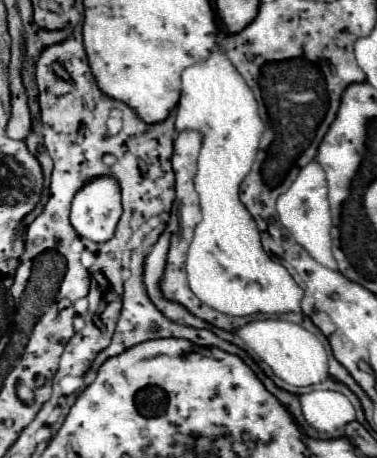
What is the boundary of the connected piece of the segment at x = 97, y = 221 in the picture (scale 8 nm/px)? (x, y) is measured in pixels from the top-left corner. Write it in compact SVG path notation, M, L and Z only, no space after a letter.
M100 176L88 180L74 196L72 208L70 208L70 224L74 230L92 240L92 242L106 242L112 238L114 228L122 216L122 204L120 204L120 184L112 176Z

